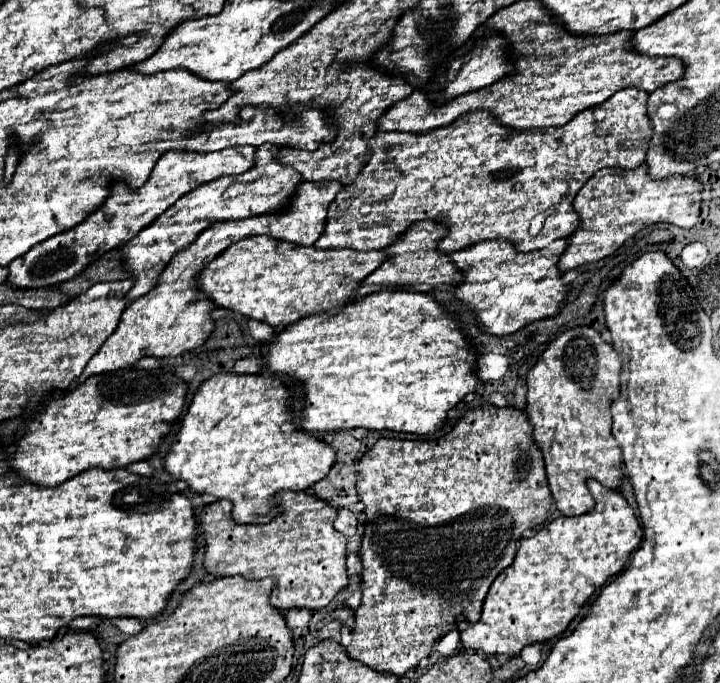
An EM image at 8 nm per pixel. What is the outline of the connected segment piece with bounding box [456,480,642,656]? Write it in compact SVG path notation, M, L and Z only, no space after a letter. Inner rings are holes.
M588 480L588 488L596 500L596 508L584 516L560 516L532 538L524 538L514 564L490 586L482 618L476 624L464 618L456 622L460 642L466 650L482 650L492 656L518 656L524 646L546 642L566 632L592 594L608 578L624 570L632 552L642 542L640 522L620 492L606 490L596 480Z

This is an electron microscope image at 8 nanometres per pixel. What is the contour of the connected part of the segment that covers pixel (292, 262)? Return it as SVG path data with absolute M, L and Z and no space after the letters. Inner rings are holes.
M256 236L256 238L240 240L230 248L226 248L218 258L214 258L206 266L206 270L198 276L198 282L200 282L200 290L210 300L214 300L216 306L240 312L260 322L268 322L274 328L284 328L306 316L332 312L342 308L346 302L354 302L360 282L368 274L372 274L386 258L388 254L382 250L372 250L372 252L358 252L348 248L314 250L314 246L306 248L306 246L296 246L292 242L274 240L270 236Z

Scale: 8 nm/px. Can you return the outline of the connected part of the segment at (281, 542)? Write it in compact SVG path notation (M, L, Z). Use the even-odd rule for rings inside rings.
M283 491L276 494L277 502L282 503L282 514L272 520L270 524L236 524L232 520L232 502L218 500L202 510L200 516L200 530L206 534L206 570L214 576L234 576L240 574L248 580L262 580L262 578L276 578L278 588L270 595L270 604L278 610L292 610L292 608L308 608L320 610L330 604L330 600L348 586L346 574L346 542L348 538L334 530L336 508L328 502L320 500L308 492Z

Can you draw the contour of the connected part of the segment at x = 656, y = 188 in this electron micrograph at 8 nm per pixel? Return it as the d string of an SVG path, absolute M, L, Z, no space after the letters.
M646 164L634 170L604 168L596 172L574 200L574 208L580 214L580 228L568 238L568 250L560 256L558 262L560 270L574 270L612 256L628 238L634 238L650 224L666 222L680 228L694 228L700 216L702 190L702 182L688 174L674 174L652 180L648 176Z

